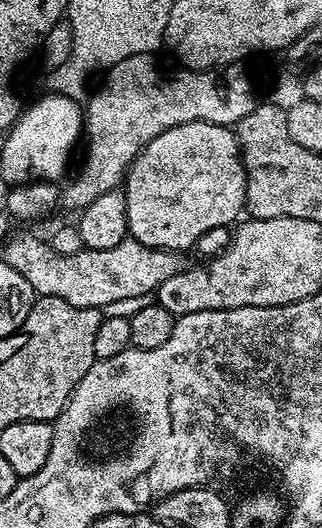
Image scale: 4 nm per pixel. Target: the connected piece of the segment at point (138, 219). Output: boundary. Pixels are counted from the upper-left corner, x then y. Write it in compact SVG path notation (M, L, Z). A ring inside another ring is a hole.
M190 121L184 125L173 127L161 135L157 135L157 139L150 141L139 152L139 158L132 163L131 168L127 171L125 192L127 194L127 232L134 240L140 241L143 245L148 245L154 249L187 251L187 248L194 241L201 240L206 233L211 233L214 229L219 229L222 225L229 224L230 221L236 220L235 222L238 222L240 220L239 212L241 214L244 212L247 204L247 172L243 170L243 154L239 151L239 139L226 125L214 125L204 121Z

